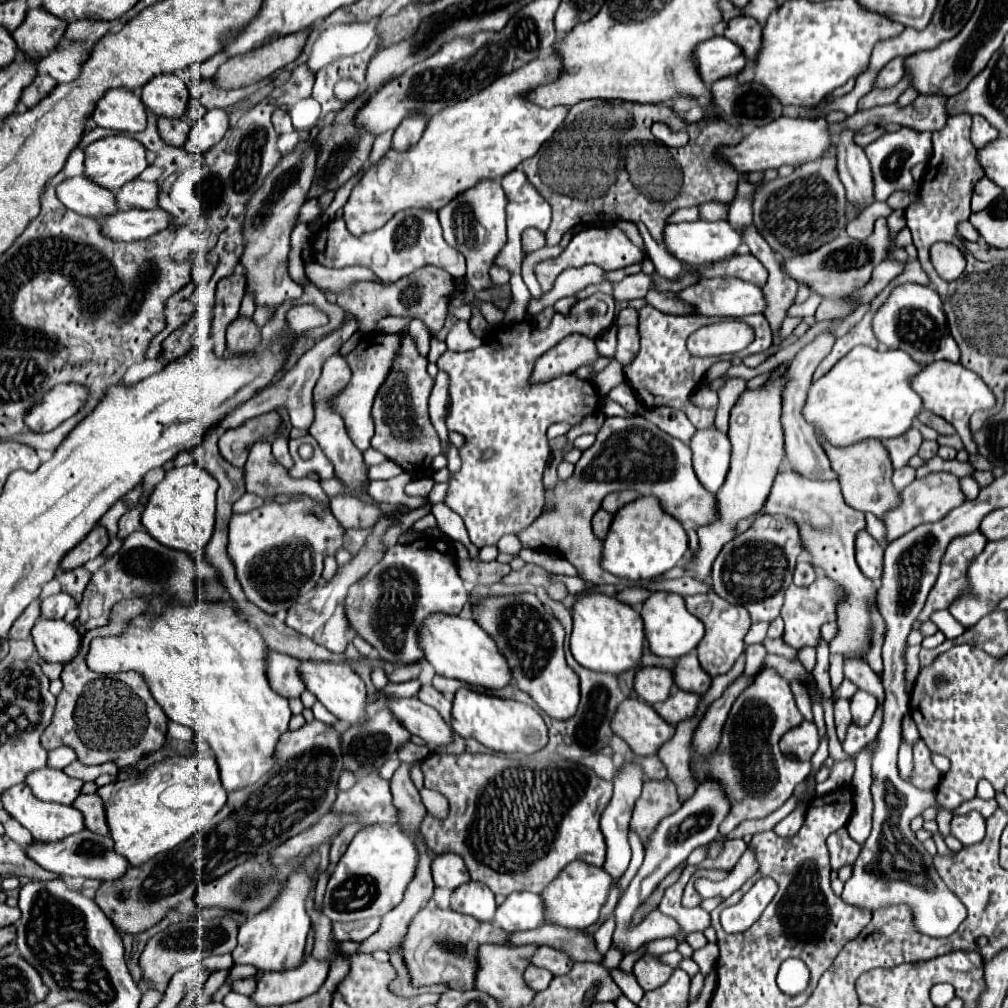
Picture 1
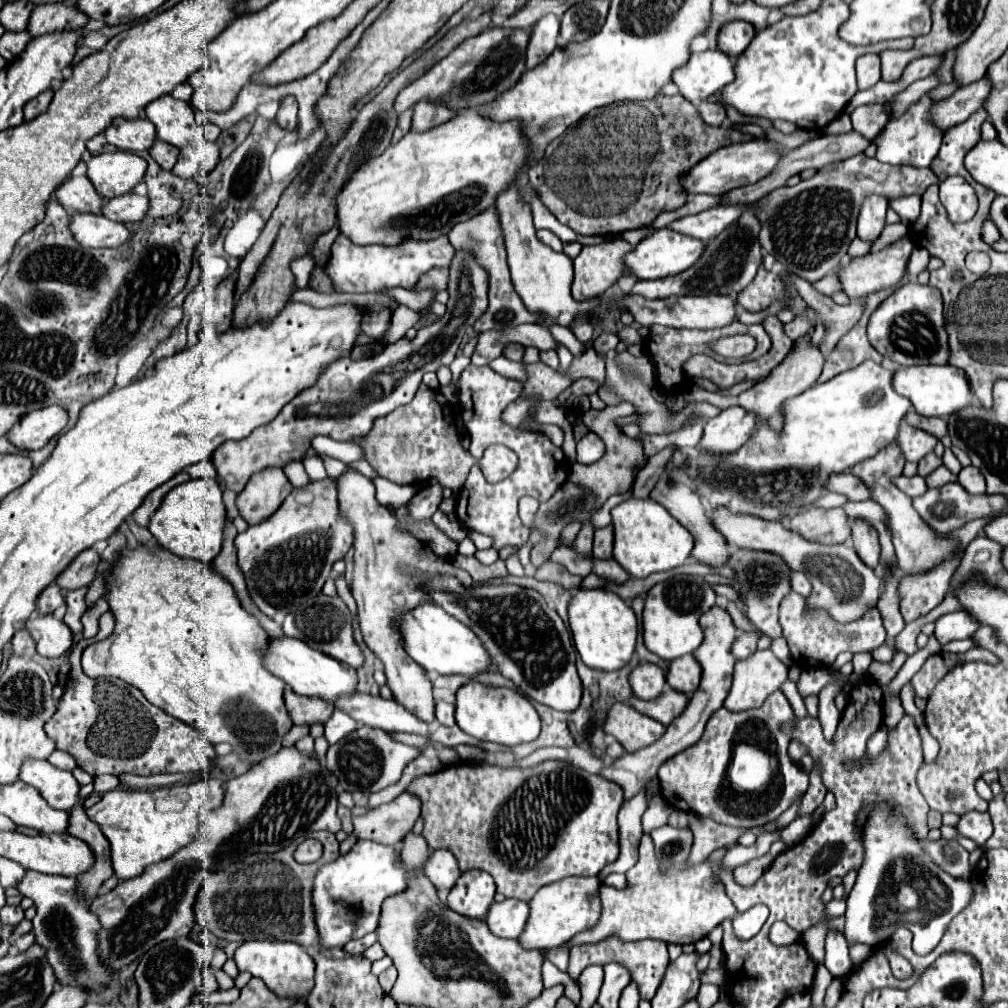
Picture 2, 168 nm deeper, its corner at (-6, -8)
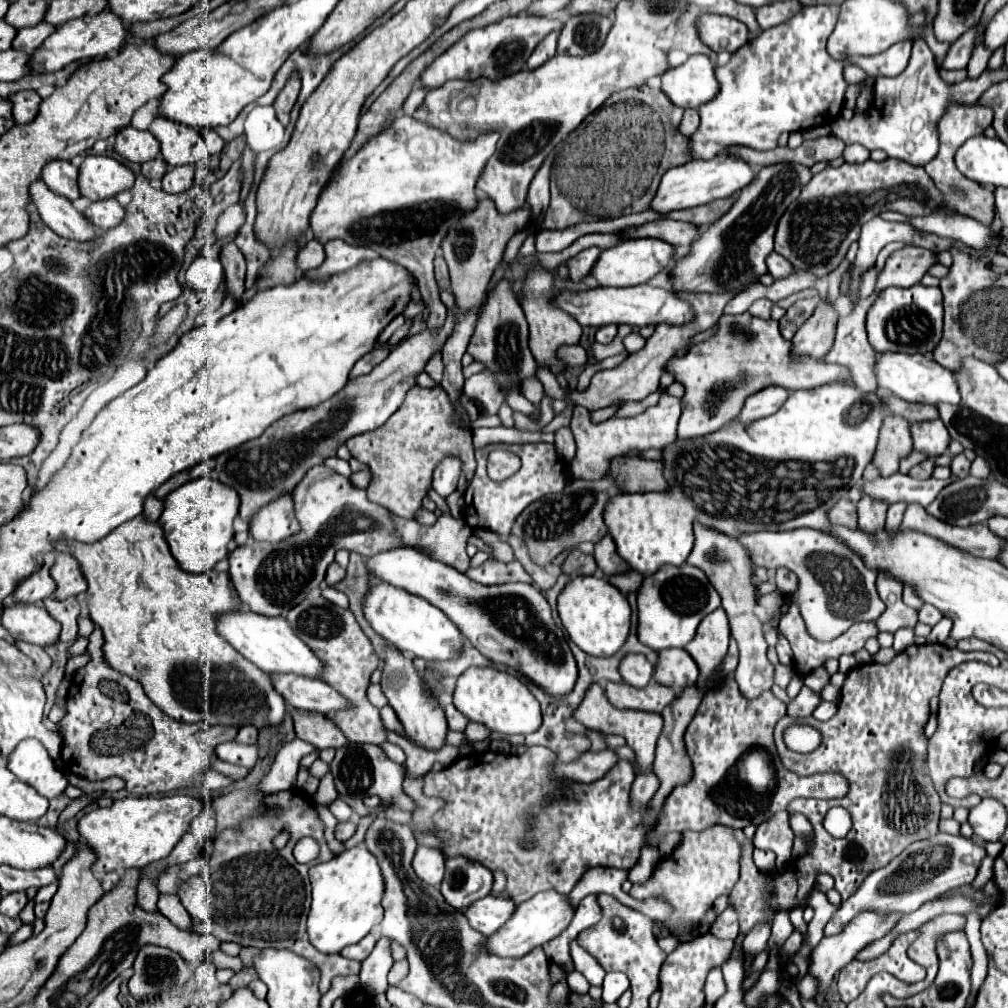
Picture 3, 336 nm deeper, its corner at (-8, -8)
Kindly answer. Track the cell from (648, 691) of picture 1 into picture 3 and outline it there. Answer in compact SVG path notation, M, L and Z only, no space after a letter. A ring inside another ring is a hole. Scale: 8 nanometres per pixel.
M628 654L620 662L620 674L626 684L634 688L644 688L654 676L654 666L642 654Z

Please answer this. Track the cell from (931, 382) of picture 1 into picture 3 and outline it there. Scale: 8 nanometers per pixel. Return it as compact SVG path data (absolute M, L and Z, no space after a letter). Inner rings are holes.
M884 352L876 362L876 374L878 374L878 386L890 390L894 396L906 400L906 402L918 402L918 404L930 404L938 406L942 402L958 404L960 402L960 390L956 376L938 366L930 356L924 354L898 354L898 352Z

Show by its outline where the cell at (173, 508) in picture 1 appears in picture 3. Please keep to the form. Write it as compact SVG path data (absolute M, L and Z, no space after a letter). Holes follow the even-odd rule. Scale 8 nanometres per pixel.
M212 476L190 480L166 496L158 524L162 526L164 538L180 568L200 574L212 570L218 560L226 558L228 544L234 536L232 520L238 514L238 506L236 490L230 490Z

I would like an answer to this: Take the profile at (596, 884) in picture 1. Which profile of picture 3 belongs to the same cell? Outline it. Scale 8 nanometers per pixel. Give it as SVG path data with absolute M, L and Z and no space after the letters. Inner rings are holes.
M556 890L538 892L530 900L518 904L510 922L506 922L496 934L488 936L490 950L494 950L494 954L506 956L506 958L524 956L526 952L534 950L536 946L542 946L542 944L558 938L558 934L562 934L568 928L570 920L574 918L574 910L576 910L576 906L570 904L566 894L558 894Z

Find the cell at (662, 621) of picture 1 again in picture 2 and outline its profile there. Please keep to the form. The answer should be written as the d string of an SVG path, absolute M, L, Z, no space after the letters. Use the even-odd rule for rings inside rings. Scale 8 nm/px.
M678 576L654 584L646 594L642 614L642 636L646 648L666 662L684 654L692 654L704 638L698 618L714 606L714 600L714 586L706 582L704 576Z

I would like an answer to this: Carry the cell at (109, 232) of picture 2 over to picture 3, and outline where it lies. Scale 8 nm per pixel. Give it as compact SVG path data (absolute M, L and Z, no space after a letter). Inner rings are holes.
M36 180L32 184L30 198L36 204L42 220L58 236L78 242L90 242L98 236L96 226L82 212L78 212L68 198L50 192L42 180Z

